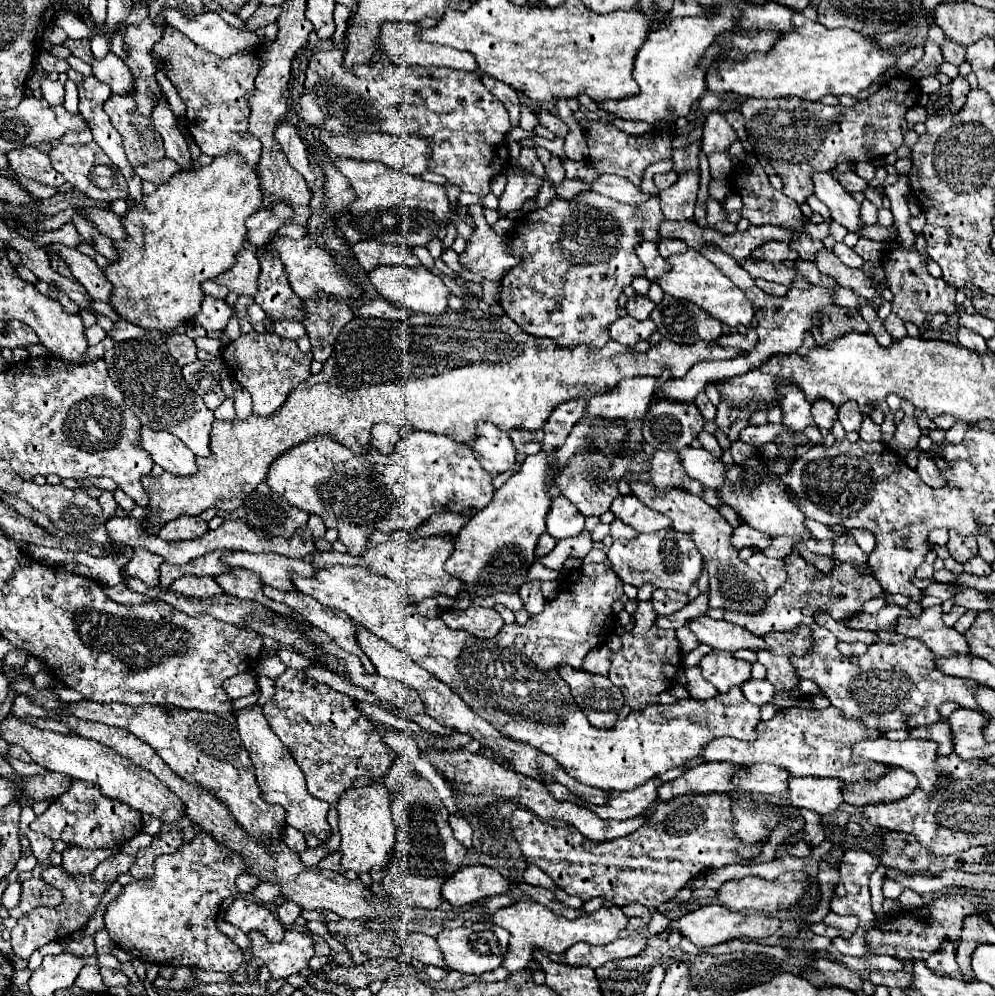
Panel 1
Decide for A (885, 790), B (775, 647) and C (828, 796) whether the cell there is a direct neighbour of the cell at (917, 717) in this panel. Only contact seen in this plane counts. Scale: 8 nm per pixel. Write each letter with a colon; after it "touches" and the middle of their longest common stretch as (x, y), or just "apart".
A: apart
B: touches (810, 646)
C: apart

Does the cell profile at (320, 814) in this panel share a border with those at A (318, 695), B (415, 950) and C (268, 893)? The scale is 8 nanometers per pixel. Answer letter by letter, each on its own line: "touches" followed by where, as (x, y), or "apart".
A: touches (294, 759)
B: apart
C: apart

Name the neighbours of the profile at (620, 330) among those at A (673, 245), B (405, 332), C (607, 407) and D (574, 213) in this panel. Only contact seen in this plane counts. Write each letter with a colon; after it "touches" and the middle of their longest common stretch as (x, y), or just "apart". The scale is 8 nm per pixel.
A: apart
B: touches (620, 343)
C: apart
D: touches (609, 325)

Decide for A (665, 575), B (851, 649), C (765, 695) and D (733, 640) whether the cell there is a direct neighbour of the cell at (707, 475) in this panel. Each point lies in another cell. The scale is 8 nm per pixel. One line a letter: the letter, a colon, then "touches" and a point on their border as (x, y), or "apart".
A: apart
B: apart
C: apart
D: apart

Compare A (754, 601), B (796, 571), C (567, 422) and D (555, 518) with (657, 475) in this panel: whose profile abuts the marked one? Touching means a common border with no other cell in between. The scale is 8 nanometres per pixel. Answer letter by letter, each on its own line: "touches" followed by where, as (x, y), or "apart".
A: touches (673, 487)
B: apart
C: apart
D: apart

